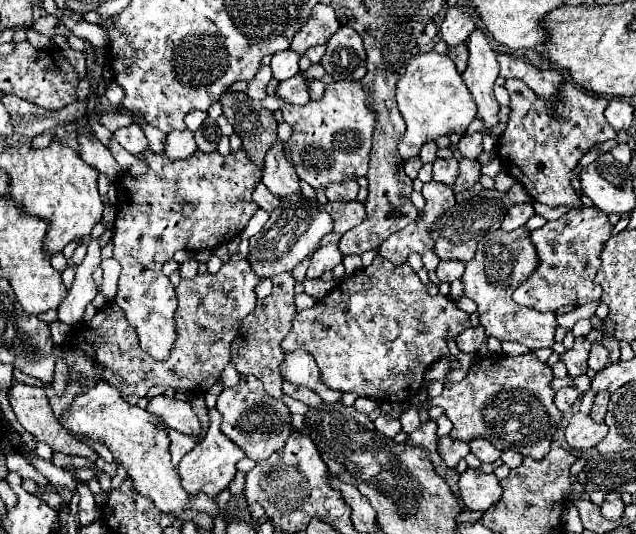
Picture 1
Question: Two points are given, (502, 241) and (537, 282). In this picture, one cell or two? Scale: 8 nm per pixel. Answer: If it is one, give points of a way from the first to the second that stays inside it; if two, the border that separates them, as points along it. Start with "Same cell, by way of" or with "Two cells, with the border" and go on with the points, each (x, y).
Two cells, with the border (530, 231), (531, 240), (539, 257), (539, 265), (522, 284), (519, 284), (513, 296)

